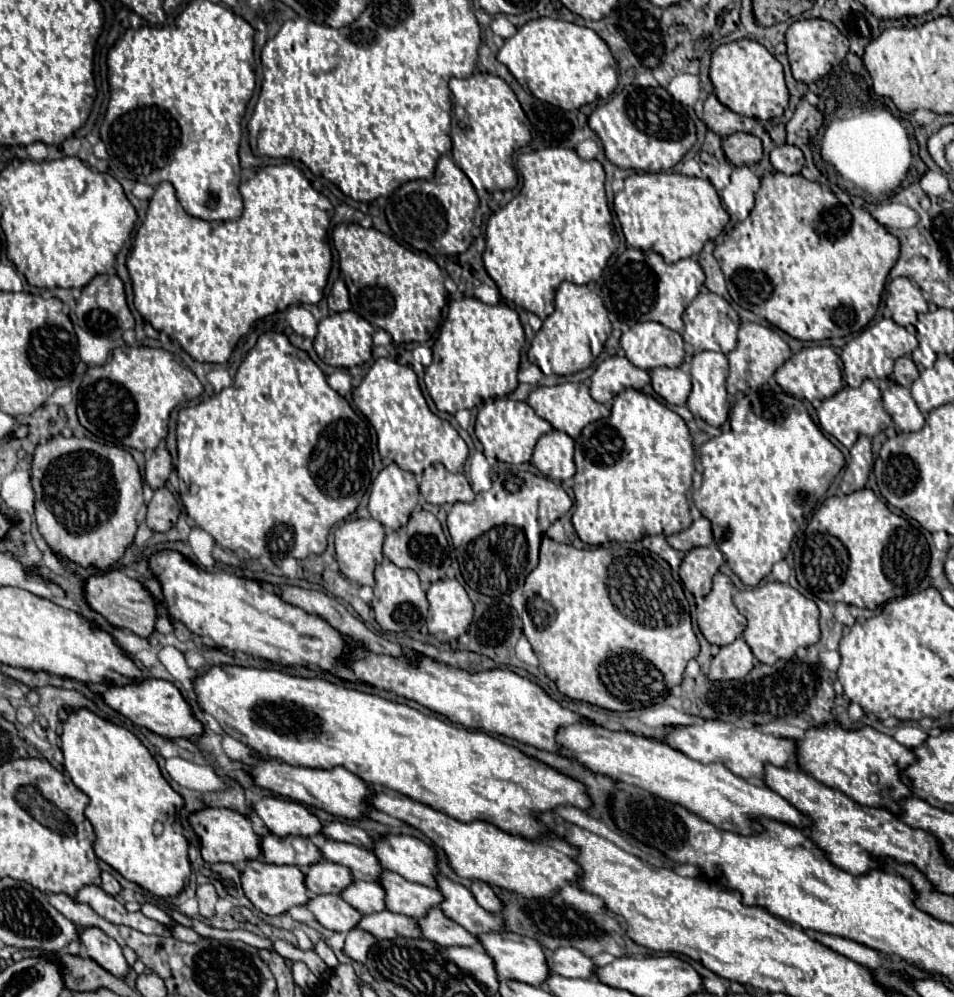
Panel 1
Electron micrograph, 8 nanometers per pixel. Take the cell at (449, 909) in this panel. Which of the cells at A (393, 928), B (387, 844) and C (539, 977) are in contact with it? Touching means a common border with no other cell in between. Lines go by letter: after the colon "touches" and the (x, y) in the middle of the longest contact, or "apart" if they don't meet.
A: apart
B: touches (437, 881)
C: touches (491, 931)

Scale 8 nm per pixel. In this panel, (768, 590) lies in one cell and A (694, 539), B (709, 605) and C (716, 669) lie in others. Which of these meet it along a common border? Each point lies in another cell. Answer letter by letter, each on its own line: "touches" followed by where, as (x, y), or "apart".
A: apart
B: touches (739, 612)
C: touches (749, 648)

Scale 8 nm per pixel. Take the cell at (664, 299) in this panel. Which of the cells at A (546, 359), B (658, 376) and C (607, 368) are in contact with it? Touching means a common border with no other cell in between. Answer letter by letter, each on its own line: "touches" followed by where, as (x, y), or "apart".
A: touches (604, 304)
B: apart
C: apart

